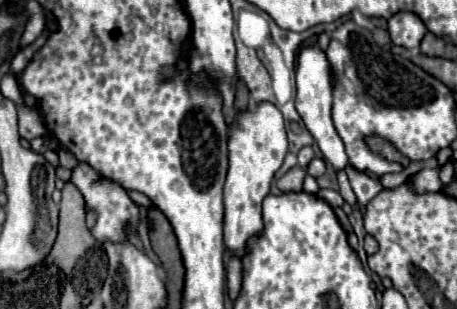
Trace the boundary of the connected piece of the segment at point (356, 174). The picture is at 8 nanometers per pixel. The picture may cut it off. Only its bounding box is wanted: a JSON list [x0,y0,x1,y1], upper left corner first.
[346,166,384,214]

